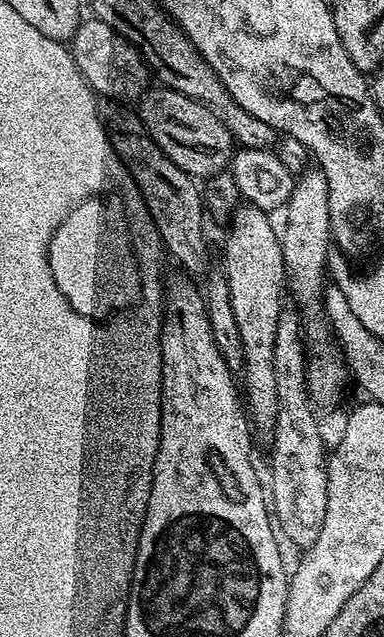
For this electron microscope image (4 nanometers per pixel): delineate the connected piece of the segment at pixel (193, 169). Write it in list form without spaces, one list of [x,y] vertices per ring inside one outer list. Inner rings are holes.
[[[147,88],[142,94],[136,114],[164,155],[193,179],[205,179],[223,172],[236,152],[236,142],[228,127],[203,101],[175,89],[154,88]]]

